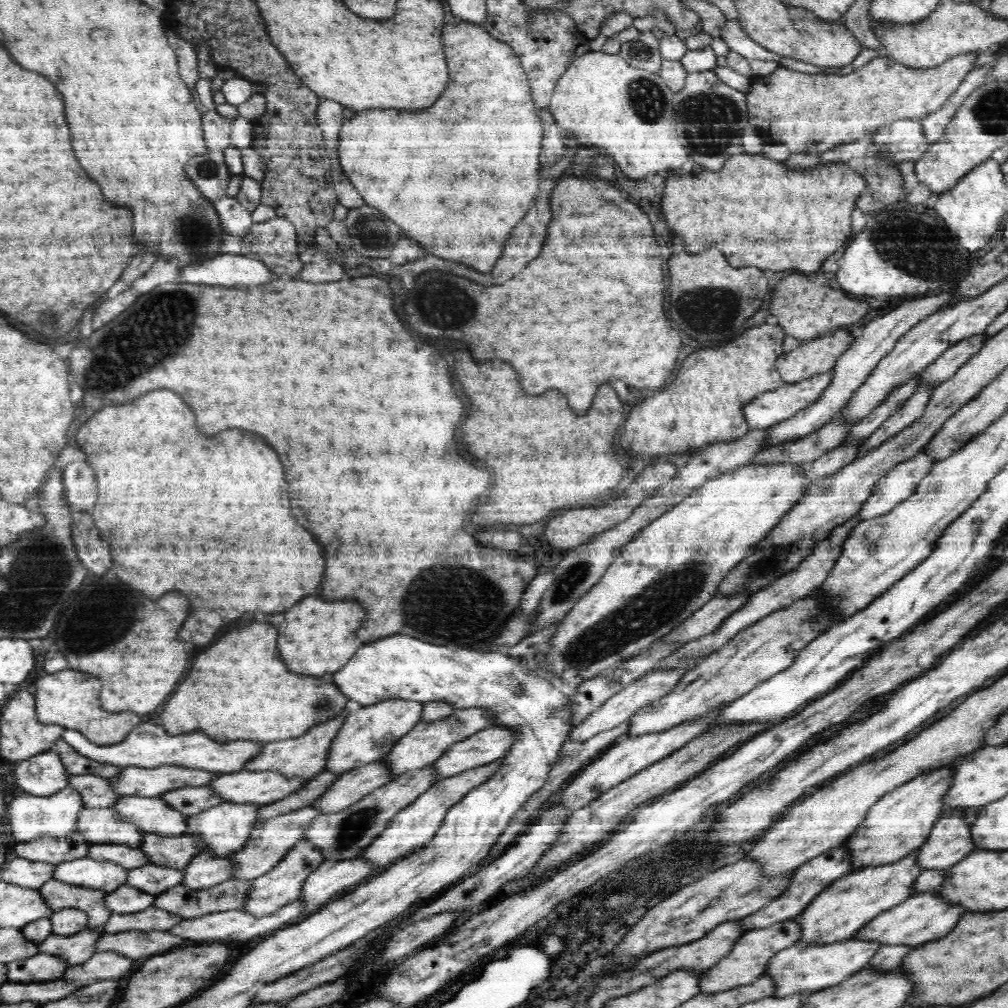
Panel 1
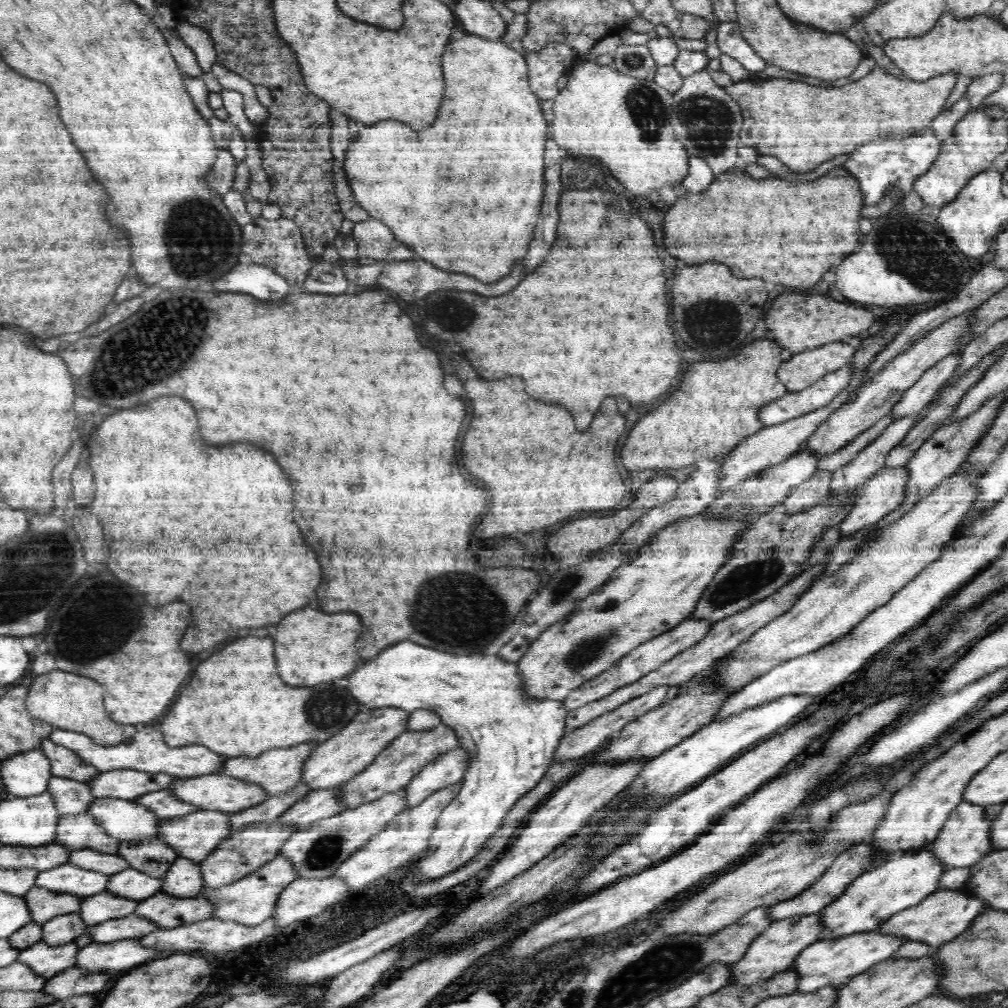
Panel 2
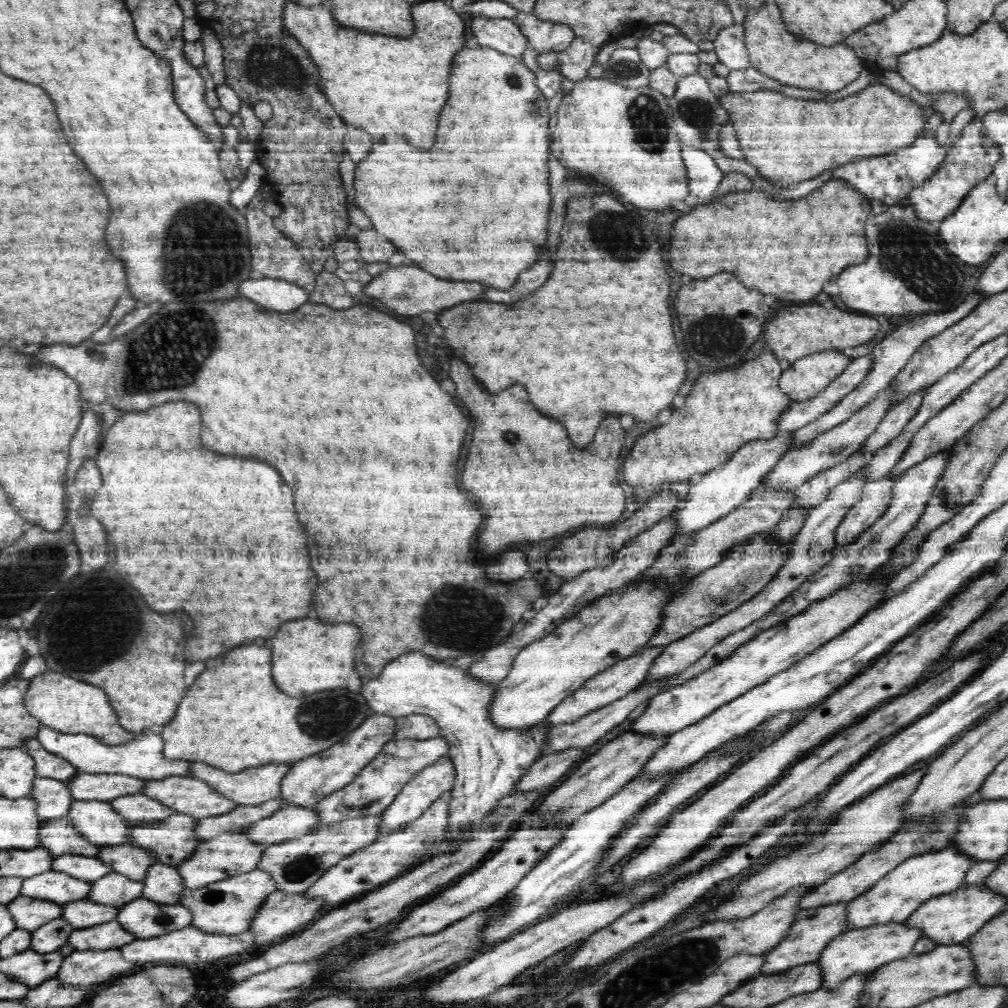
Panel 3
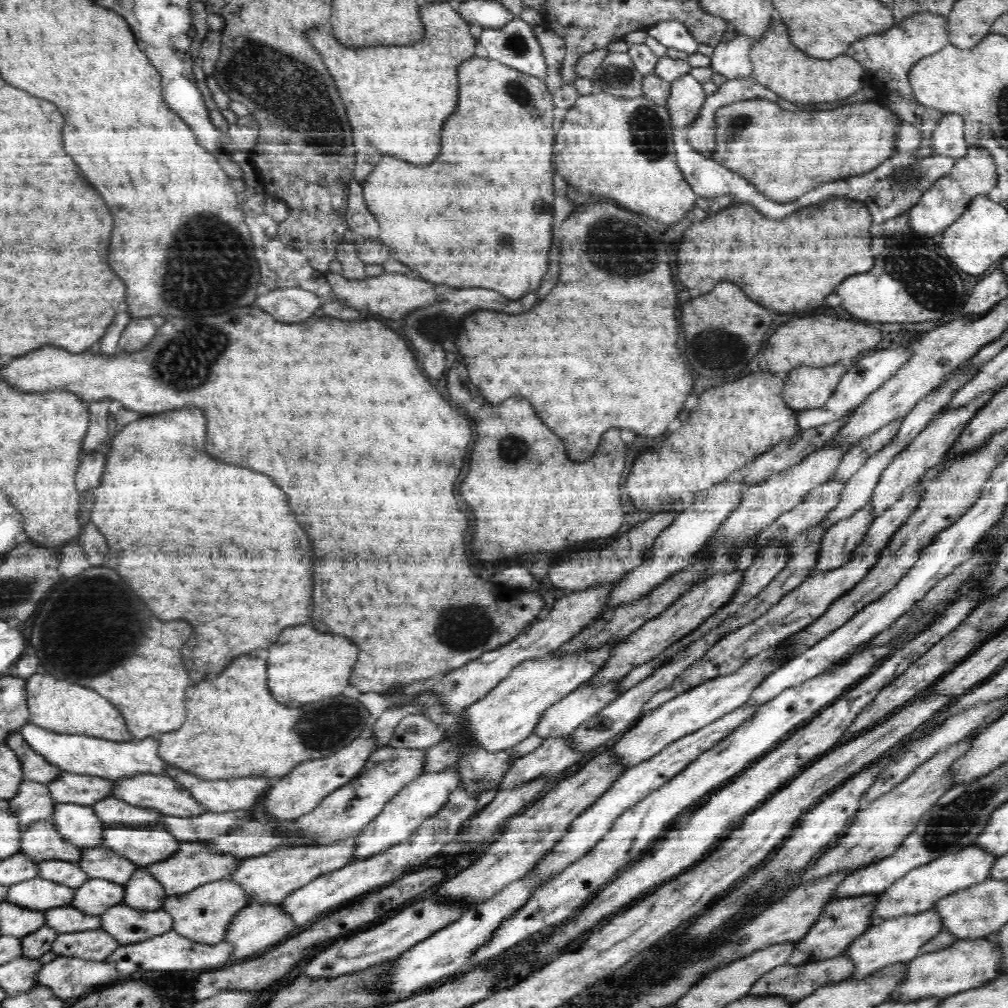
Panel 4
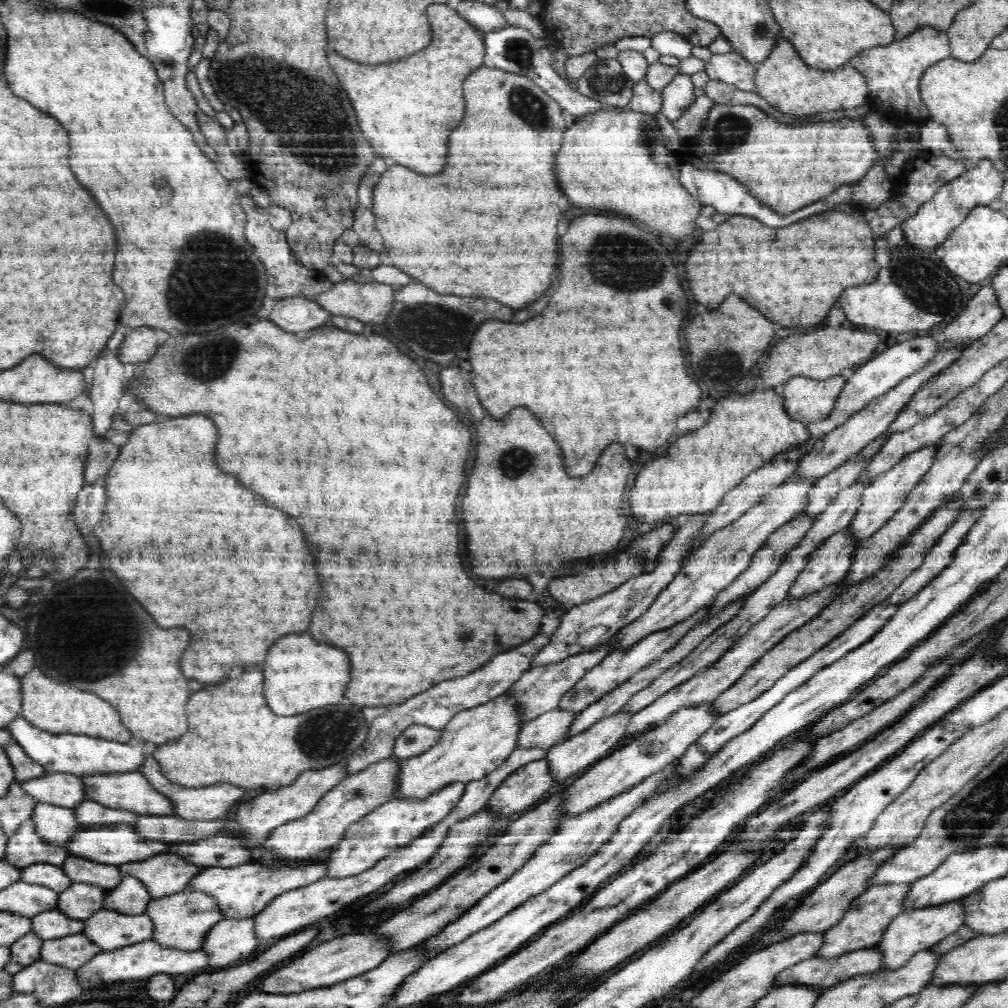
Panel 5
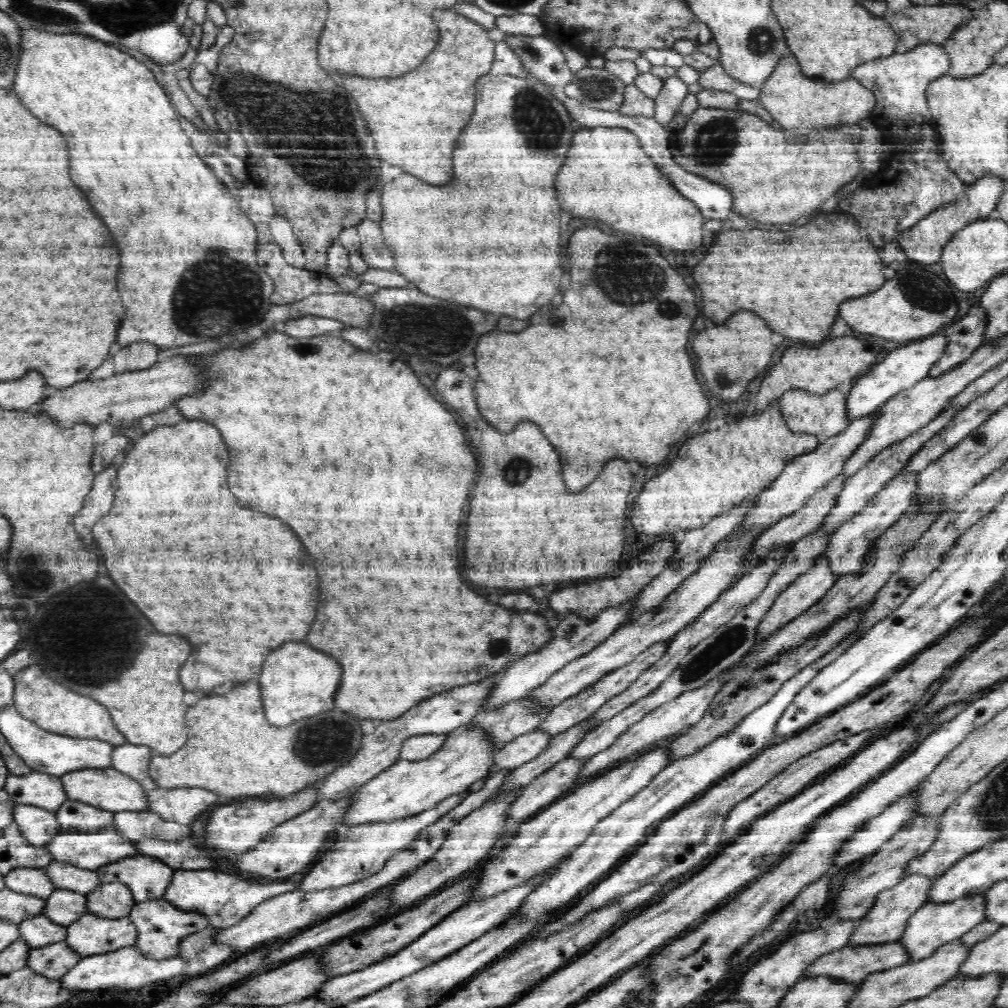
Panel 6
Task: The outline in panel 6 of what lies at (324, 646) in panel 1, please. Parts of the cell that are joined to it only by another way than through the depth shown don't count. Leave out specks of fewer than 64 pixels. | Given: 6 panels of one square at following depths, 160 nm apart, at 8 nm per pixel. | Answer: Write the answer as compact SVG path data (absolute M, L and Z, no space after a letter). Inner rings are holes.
M286 642L266 658L260 672L260 690L266 718L270 720L270 724L282 728L292 724L294 720L332 710L340 676L342 668L334 658L308 648L302 642Z

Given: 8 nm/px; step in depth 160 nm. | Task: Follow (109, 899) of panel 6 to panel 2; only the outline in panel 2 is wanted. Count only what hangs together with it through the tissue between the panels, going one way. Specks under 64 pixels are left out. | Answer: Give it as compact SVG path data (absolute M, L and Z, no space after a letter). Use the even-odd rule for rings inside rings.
M180 856L165 873L163 877L165 883L162 884L161 892L170 896L196 897L206 887L198 861Z

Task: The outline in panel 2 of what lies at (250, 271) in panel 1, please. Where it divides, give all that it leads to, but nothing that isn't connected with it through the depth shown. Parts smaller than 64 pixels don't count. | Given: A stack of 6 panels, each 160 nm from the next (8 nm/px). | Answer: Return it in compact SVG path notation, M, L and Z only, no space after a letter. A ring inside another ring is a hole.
M256 264L236 266L234 272L228 272L224 280L216 282L216 288L222 292L230 290L252 294L258 300L280 300L290 294L290 286L284 277L266 266Z

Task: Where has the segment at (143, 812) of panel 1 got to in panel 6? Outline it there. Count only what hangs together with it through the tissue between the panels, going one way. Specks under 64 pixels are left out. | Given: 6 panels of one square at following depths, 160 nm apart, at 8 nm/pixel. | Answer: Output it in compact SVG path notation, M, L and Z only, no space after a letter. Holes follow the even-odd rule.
M18 805L13 822L32 845L47 845L61 831L56 812L33 805Z

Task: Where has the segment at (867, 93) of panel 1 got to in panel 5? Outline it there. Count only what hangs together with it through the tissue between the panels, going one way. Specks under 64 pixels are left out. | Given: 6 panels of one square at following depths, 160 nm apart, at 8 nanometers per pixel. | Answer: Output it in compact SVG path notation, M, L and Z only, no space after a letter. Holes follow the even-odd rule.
M750 104L716 105L707 111L703 129L694 138L692 154L680 159L700 170L717 170L738 179L758 202L786 216L816 202L843 184L860 181L880 156L860 120L817 122L806 126L780 124Z

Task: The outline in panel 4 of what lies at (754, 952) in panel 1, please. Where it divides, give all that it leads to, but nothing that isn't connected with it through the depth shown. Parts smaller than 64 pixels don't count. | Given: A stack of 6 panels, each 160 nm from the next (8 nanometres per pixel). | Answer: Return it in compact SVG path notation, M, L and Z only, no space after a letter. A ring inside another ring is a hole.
M878 894L860 895L857 897L834 898L828 902L810 926L810 932L794 944L794 952L787 957L786 964L801 965L838 957L846 948L870 926L875 924L871 910L878 904Z

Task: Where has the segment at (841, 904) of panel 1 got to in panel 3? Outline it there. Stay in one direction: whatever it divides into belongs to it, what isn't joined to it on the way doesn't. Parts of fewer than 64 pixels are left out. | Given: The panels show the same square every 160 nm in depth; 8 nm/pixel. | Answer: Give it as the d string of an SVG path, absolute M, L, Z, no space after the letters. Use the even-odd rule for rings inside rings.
M954 848L940 852L919 853L902 861L894 870L886 873L876 885L846 903L846 927L848 930L874 927L877 924L904 922L927 900L964 887L967 872L978 860L962 855Z

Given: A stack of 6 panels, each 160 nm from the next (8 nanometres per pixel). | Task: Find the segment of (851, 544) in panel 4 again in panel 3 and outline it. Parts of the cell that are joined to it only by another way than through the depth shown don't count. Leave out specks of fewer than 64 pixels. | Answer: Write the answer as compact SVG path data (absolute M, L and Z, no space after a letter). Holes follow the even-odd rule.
M884 476L864 485L860 500L846 513L835 532L836 546L853 544L889 507L896 478Z

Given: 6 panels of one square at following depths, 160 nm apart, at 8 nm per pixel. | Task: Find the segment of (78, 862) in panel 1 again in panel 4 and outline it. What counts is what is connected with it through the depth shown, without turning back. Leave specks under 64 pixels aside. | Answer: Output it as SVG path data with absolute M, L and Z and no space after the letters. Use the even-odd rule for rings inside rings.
M37 877L10 885L5 901L42 912L54 907L70 905L75 892L76 889L68 885L60 885L55 881Z

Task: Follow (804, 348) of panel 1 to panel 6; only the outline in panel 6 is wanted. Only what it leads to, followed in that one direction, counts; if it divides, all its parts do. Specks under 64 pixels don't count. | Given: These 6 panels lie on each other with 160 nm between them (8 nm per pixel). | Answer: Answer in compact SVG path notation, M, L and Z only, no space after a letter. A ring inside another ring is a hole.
M794 388L784 392L779 399L780 409L782 409L783 419L792 432L804 432L817 435L820 443L842 432L850 423L846 418L846 398L837 388L830 388L828 392L817 394L806 392L802 388Z

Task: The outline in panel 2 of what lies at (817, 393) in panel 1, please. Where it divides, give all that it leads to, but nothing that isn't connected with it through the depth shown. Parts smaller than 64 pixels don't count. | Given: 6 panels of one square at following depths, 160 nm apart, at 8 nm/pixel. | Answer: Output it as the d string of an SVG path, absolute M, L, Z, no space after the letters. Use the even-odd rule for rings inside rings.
M850 365L843 366L822 376L808 388L798 392L787 392L785 396L763 405L758 410L758 418L765 427L770 427L815 412L816 409L831 404L839 396L850 384L850 376L854 376Z

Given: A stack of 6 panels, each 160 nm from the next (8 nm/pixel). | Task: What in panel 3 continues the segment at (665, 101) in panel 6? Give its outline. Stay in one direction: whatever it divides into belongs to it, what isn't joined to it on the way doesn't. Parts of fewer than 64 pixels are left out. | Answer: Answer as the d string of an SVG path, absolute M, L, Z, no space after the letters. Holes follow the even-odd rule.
M698 72L681 77L675 93L668 99L674 119L673 127L678 137L680 137L682 144L702 149L704 152L710 154L714 158L714 161L718 163L718 167L722 169L723 173L738 172L738 174L748 176L753 181L753 186L756 186L760 192L766 192L768 196L774 196L774 200L796 200L796 198L802 198L802 196L814 192L814 188L820 188L822 184L826 184L826 181L832 178L833 170L830 170L830 172L820 174L818 178L804 180L804 182L796 184L794 188L790 188L790 190L780 190L774 184L770 184L766 178L760 178L758 169L754 165L748 164L744 160L728 158L724 155L717 148L717 142L719 132L730 129L729 114L725 108L720 106L719 99L714 97L712 91L710 91L706 78L699 75Z

